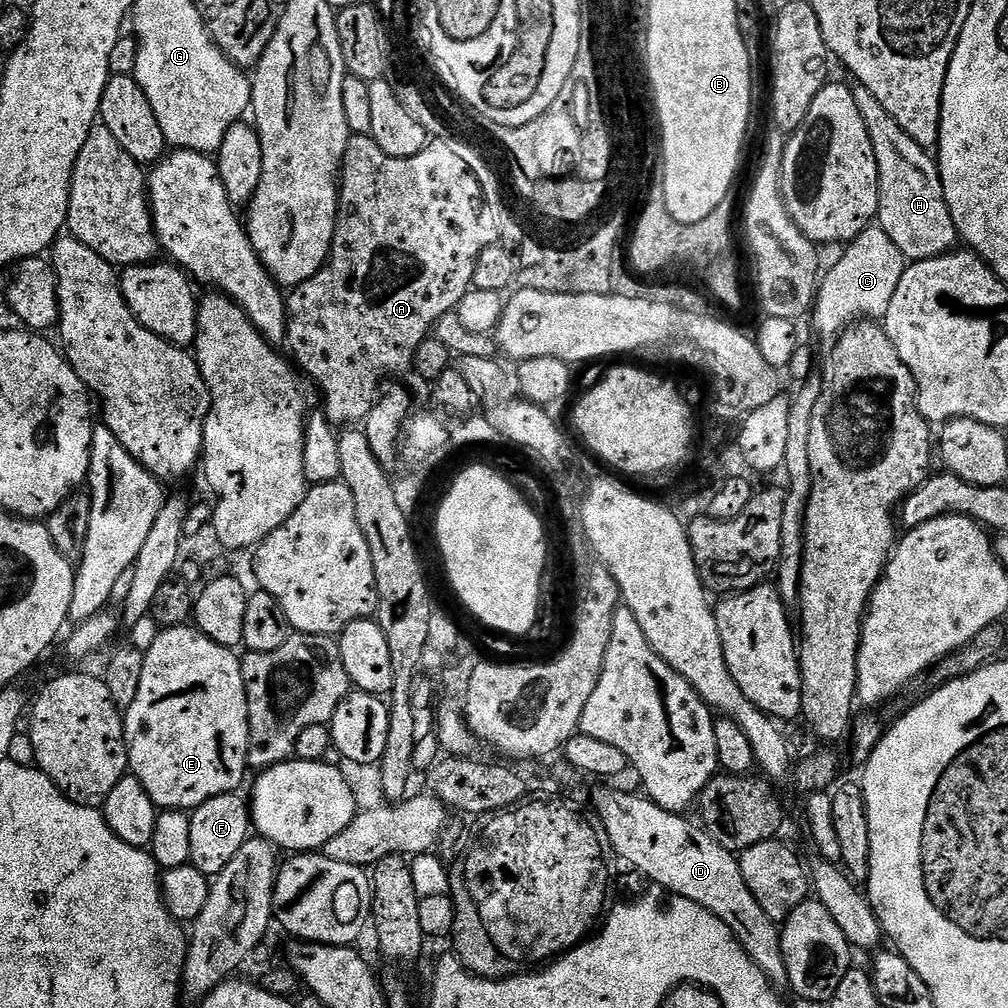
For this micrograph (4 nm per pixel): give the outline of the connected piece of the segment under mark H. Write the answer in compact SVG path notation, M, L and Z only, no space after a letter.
M856 86L852 88L854 102L858 102L858 111L862 113L862 118L866 122L866 130L870 134L870 146L874 146L874 158L878 162L878 210L876 220L878 226L886 234L890 234L894 246L902 250L905 261L915 262L926 258L938 258L946 256L957 247L958 237L954 218L950 218L950 206L946 206L946 194L940 181L940 166L934 159L933 153L927 148L918 146L890 113L879 104L878 98L870 94L870 90Z

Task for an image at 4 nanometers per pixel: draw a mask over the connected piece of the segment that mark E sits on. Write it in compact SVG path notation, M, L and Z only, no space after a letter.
M196 626L165 627L158 632L160 633L153 638L152 645L144 652L142 683L138 686L138 698L134 698L134 702L130 702L130 706L122 716L124 741L128 751L128 767L131 775L136 776L138 782L142 782L146 794L150 794L157 809L191 810L202 806L202 802L206 802L210 798L227 792L236 792L239 784L244 780L244 775L249 775L250 772L248 767L248 703L246 702L246 686L240 669L241 657L233 649L212 641Z

